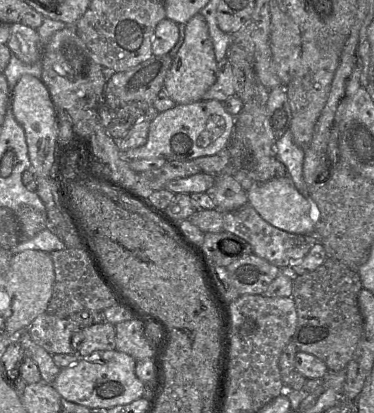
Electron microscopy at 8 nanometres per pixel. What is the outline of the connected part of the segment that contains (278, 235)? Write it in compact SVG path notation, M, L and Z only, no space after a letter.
M249 204L233 211L223 212L223 229L247 241L252 247L253 254L283 271L288 271L289 266L299 262L318 242L314 234L294 234L272 226Z

